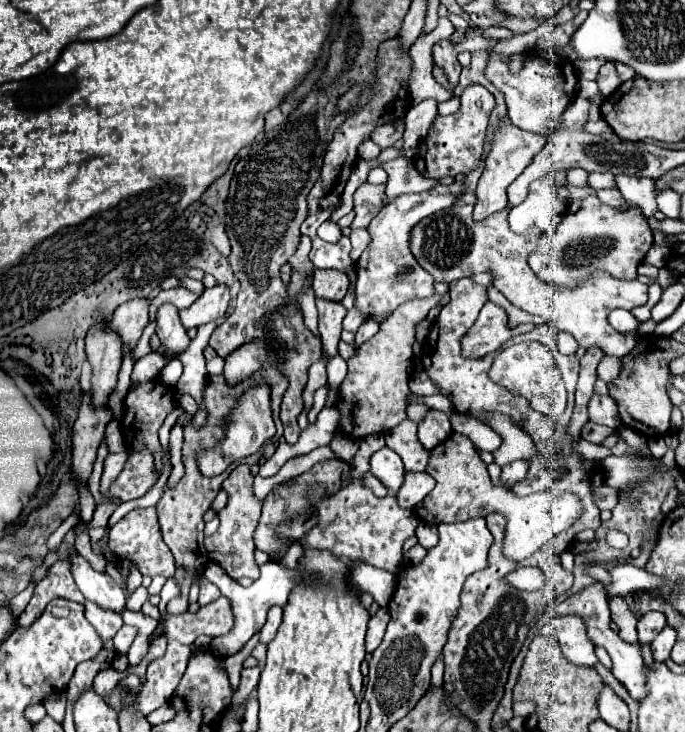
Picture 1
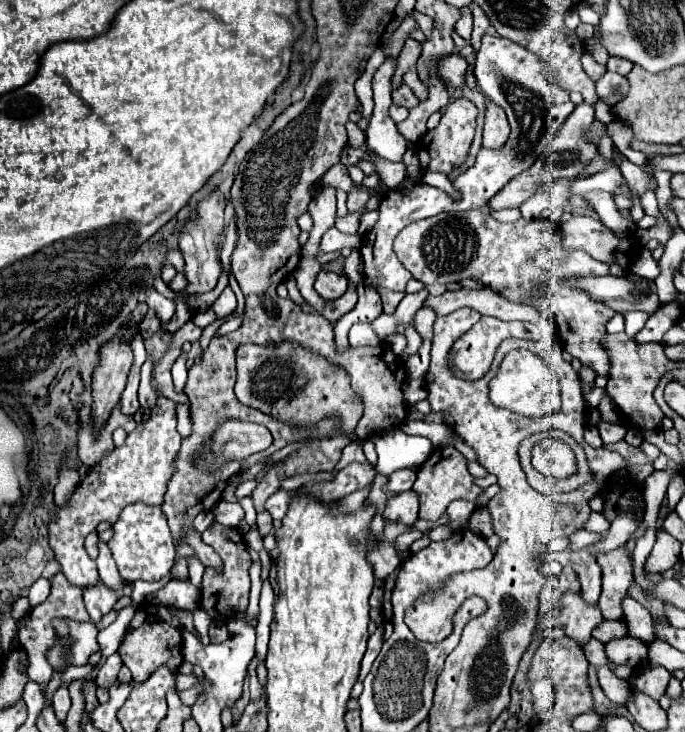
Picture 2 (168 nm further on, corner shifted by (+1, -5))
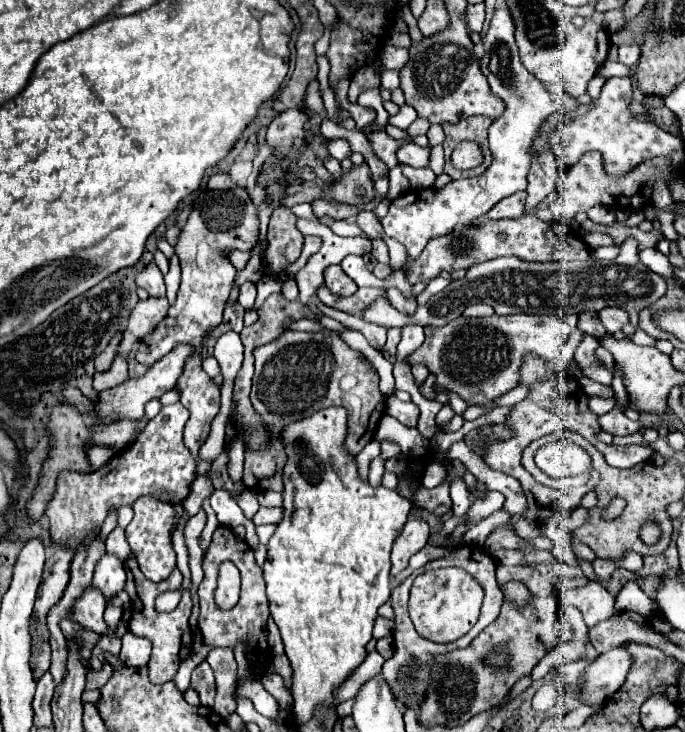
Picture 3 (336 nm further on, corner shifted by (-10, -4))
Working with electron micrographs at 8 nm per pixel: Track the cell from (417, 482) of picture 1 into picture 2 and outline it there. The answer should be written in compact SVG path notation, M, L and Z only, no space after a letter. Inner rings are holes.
M409 489L409 493L397 493L397 497L389 497L383 515L387 519L411 525L417 521L417 511L419 511L417 495L413 493L413 489Z

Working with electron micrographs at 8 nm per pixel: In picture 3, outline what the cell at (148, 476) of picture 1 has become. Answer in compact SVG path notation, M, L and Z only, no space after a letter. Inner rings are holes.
M176 402L162 406L160 412L148 422L138 440L110 464L102 466L92 474L80 474L64 470L56 480L56 490L48 502L46 516L50 518L50 538L76 550L80 542L88 542L90 532L100 526L110 508L134 504L140 496L156 496L162 502L178 504L190 494L194 480L194 458L182 442L182 432L188 422L188 410Z

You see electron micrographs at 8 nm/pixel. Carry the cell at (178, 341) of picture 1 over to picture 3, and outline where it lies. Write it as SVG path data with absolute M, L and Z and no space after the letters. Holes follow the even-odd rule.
M154 262L142 268L142 272L136 276L136 284L142 286L150 296L166 296L164 278Z

